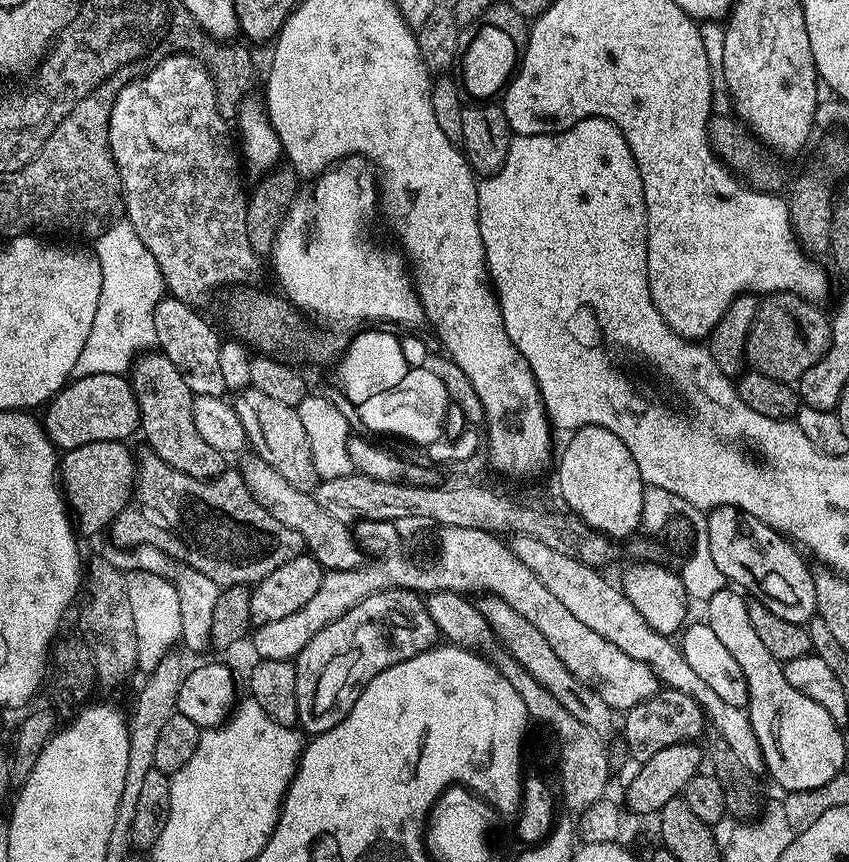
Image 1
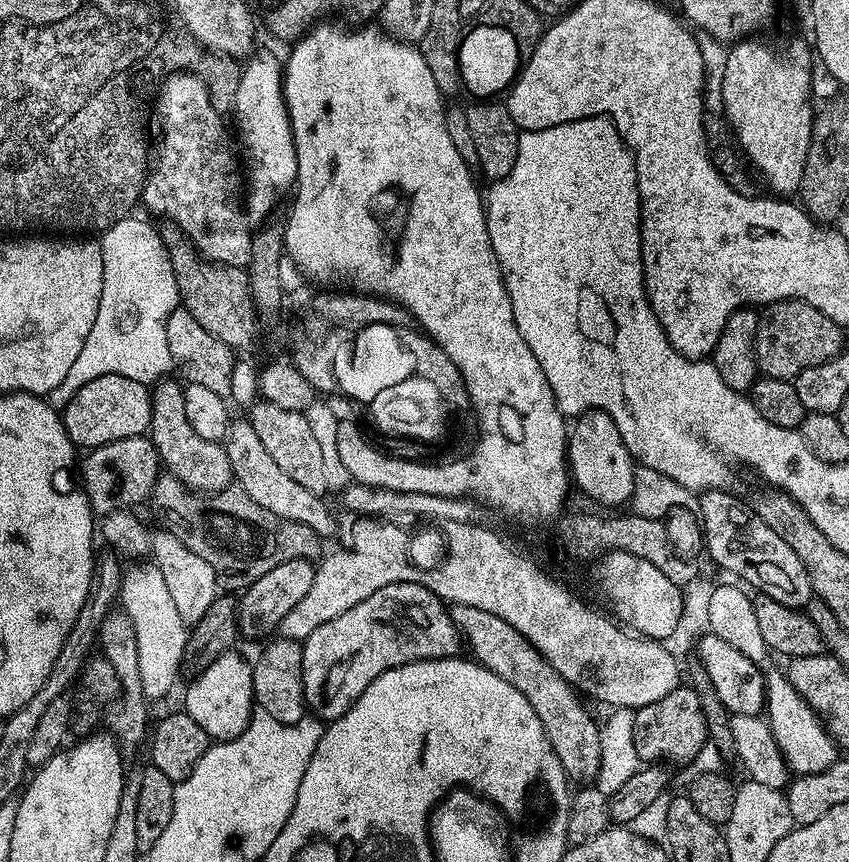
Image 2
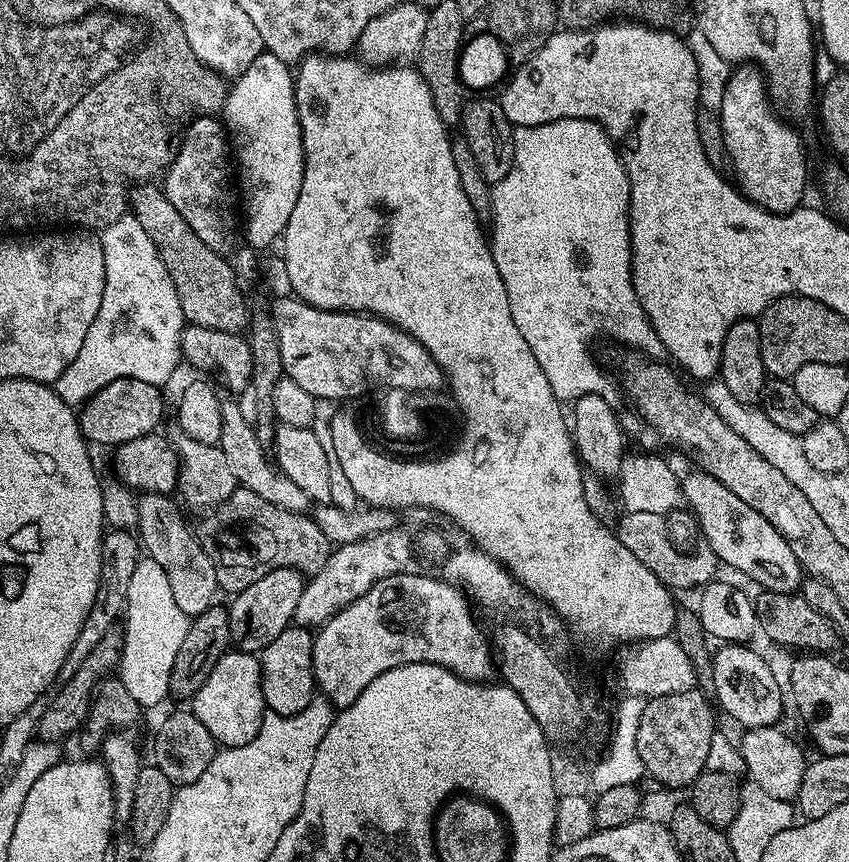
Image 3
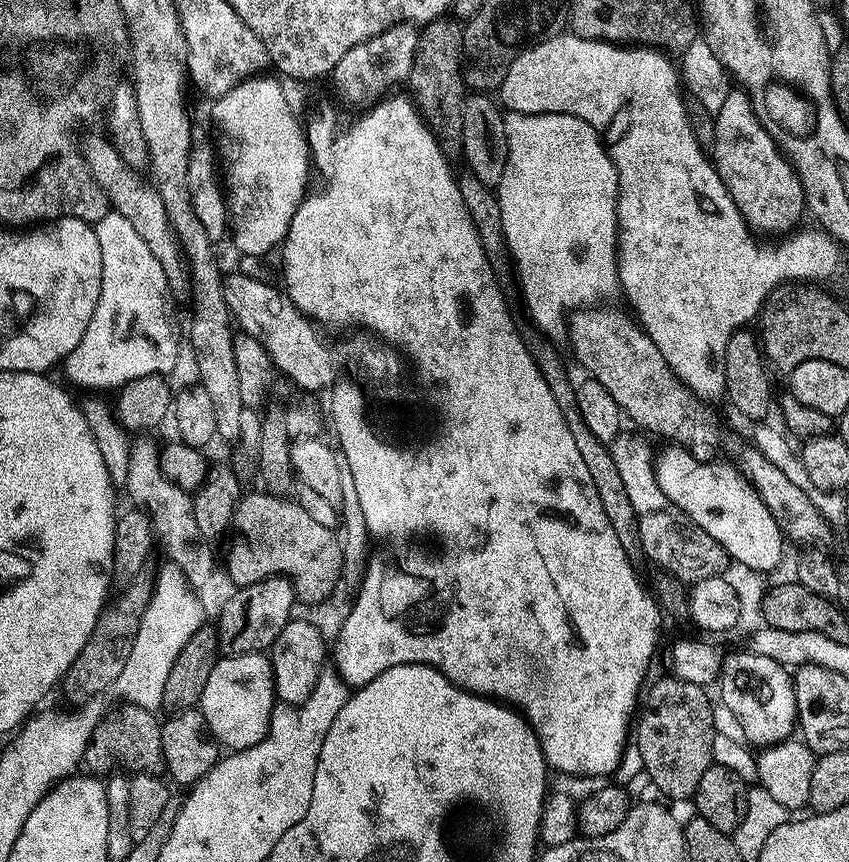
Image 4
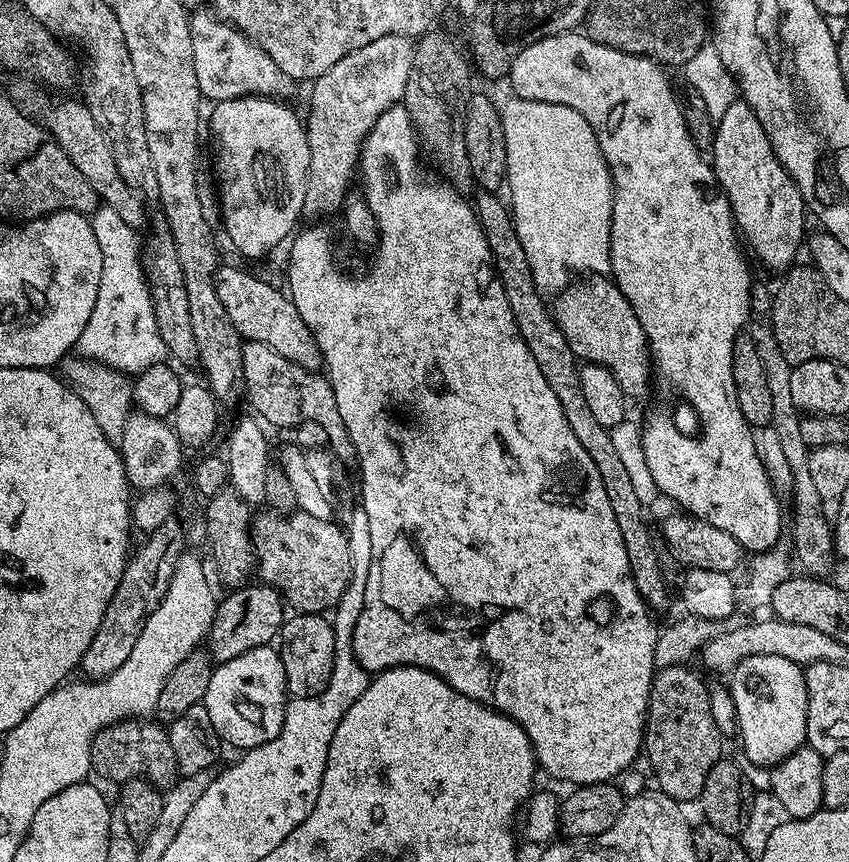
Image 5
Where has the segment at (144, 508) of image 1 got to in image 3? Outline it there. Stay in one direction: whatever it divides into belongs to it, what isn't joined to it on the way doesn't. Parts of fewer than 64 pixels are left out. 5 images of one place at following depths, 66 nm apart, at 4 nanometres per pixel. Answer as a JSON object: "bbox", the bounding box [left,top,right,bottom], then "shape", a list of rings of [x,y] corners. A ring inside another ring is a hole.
{"bbox":[198,487,334,594],"shape":[[[236,487],[226,502],[227,508],[228,516],[220,512],[224,510],[205,515],[208,517],[198,528],[198,535],[200,545],[216,567],[217,585],[228,594],[246,590],[262,574],[270,574],[270,570],[296,568],[305,574],[322,570],[334,551],[311,515],[282,510],[274,502],[266,502],[266,498],[258,498],[254,490]]]}

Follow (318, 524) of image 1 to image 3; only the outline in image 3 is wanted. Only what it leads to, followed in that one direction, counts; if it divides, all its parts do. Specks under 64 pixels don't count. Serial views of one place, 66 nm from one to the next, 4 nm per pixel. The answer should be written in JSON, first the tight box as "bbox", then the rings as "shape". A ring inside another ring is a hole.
{"bbox":[218,399,310,513],"shape":[[[221,399],[220,405],[222,406],[222,434],[218,446],[222,450],[222,454],[226,454],[237,485],[246,490],[254,490],[254,494],[258,494],[258,498],[266,498],[266,502],[274,502],[274,506],[278,506],[282,510],[307,513],[310,501],[306,490],[301,490],[295,482],[290,482],[290,478],[286,478],[286,474],[281,472],[270,459],[269,453],[268,456],[264,453],[267,451],[265,445],[258,442],[256,425],[246,422],[246,418],[242,418],[242,410],[238,410],[238,399]]]}

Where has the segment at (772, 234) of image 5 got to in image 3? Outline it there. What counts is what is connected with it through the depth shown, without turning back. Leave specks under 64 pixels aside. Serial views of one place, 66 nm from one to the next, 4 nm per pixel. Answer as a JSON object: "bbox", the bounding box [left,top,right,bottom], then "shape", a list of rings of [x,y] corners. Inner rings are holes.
{"bbox":[718,66,808,216],"shape":[[[736,66],[732,77],[726,82],[726,94],[722,94],[722,106],[718,109],[720,129],[724,135],[724,150],[730,161],[730,168],[736,171],[735,183],[752,203],[767,212],[781,216],[793,212],[805,203],[804,187],[808,184],[808,156],[804,153],[804,144],[800,136],[787,124],[787,119],[778,115],[769,94],[763,72],[755,66]]]}

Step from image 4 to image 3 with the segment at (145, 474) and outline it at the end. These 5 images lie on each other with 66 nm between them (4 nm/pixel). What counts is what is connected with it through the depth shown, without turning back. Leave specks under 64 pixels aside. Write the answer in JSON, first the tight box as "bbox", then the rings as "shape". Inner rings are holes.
{"bbox":[136,492,217,618],"shape":[[[163,492],[143,493],[136,502],[136,528],[147,559],[158,562],[158,566],[166,570],[166,578],[170,578],[170,590],[174,593],[174,602],[178,602],[178,606],[182,606],[184,613],[191,618],[202,614],[202,610],[209,608],[217,599],[216,567],[200,545],[199,535],[184,521],[184,516],[180,513],[181,505],[172,499],[171,495]]]}

